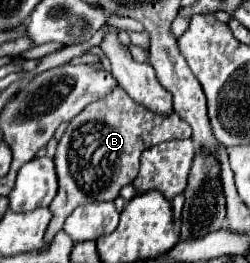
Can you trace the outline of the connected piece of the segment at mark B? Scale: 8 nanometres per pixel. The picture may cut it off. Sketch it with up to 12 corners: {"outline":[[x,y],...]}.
{"outline":[[123,88],[75,116],[55,152],[45,244],[81,204],[115,200],[145,148],[189,138]]}

